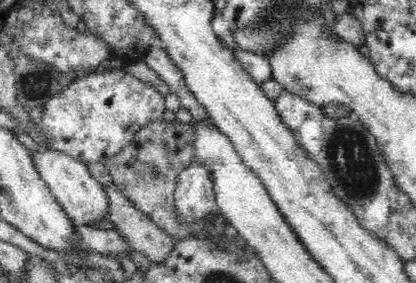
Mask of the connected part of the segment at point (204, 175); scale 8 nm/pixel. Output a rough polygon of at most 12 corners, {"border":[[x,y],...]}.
{"border":[[193,160],[179,173],[175,217],[194,223],[216,210],[211,173]]}

